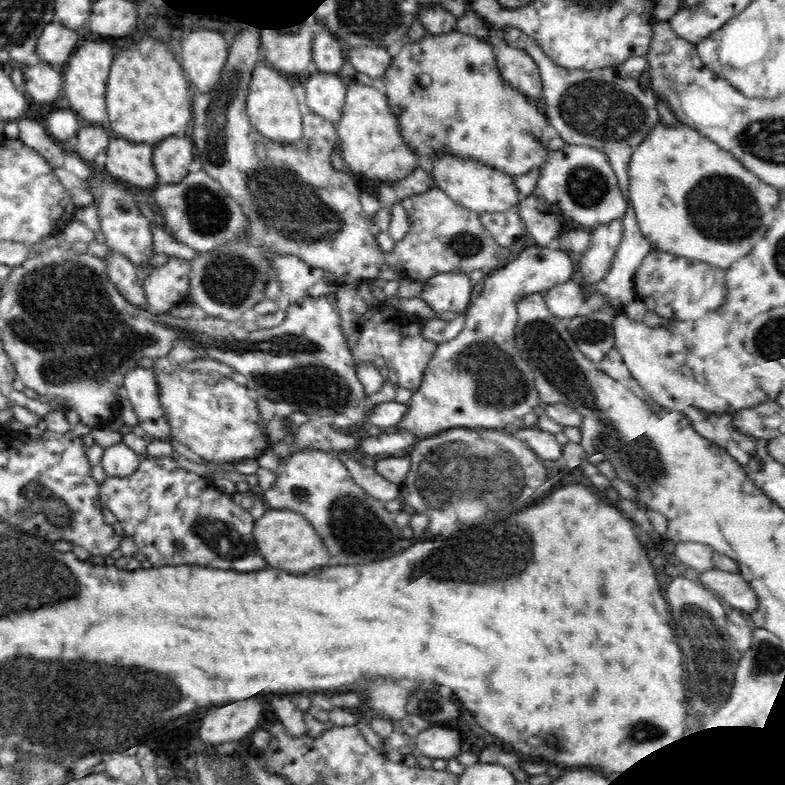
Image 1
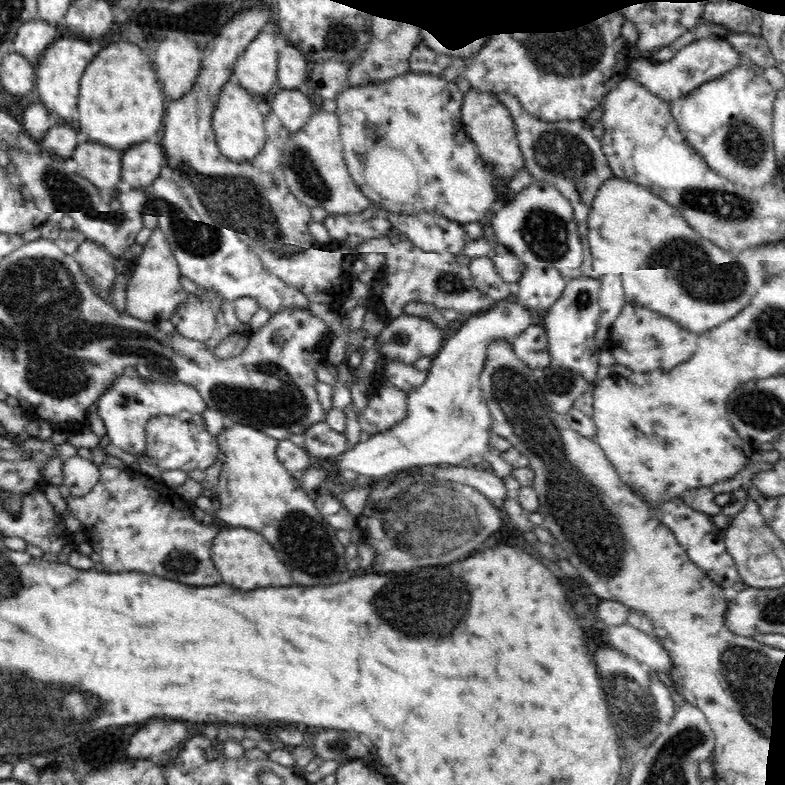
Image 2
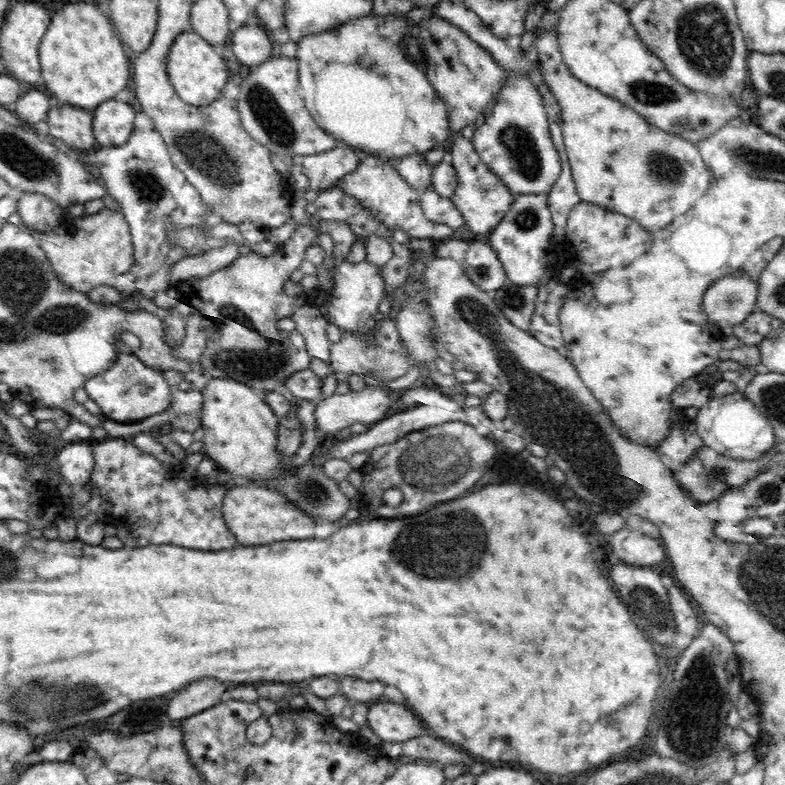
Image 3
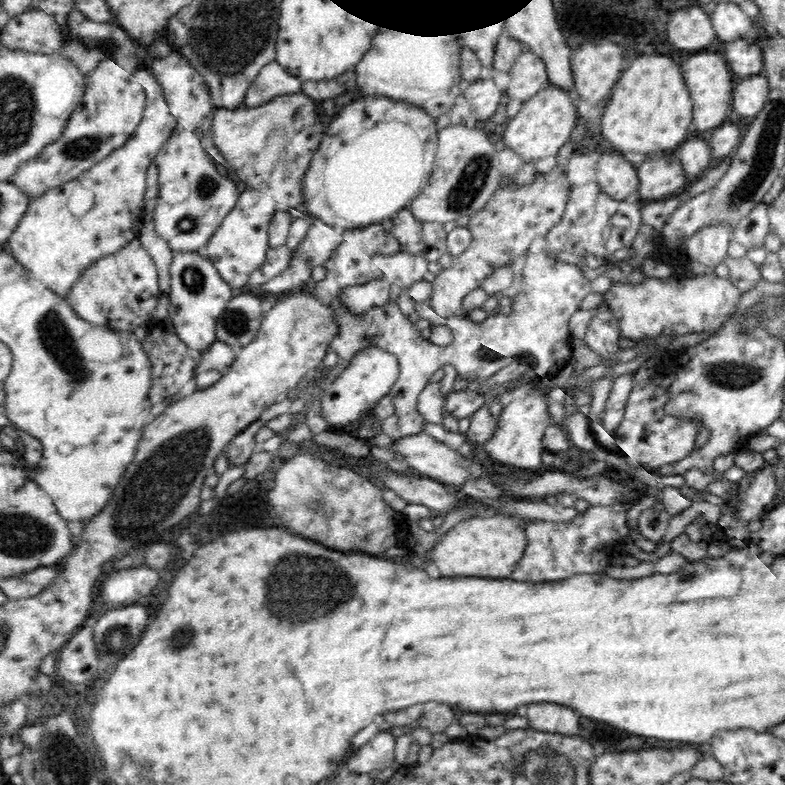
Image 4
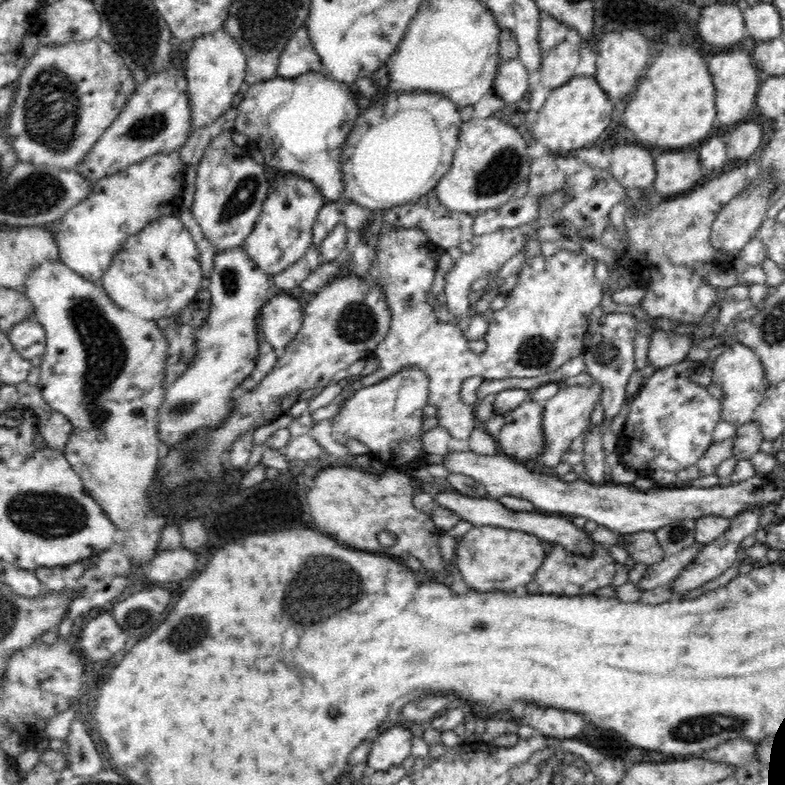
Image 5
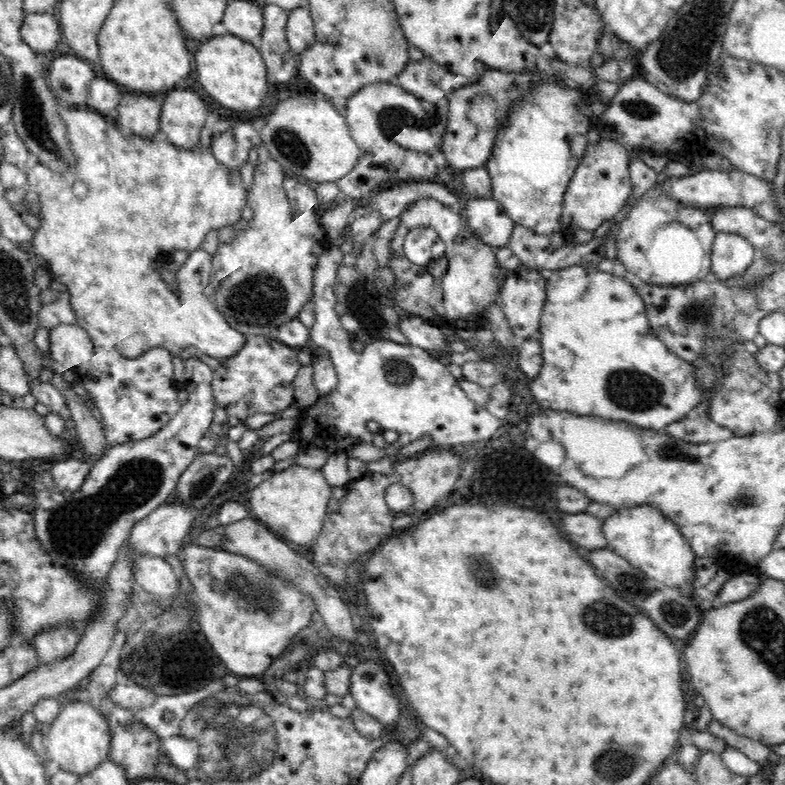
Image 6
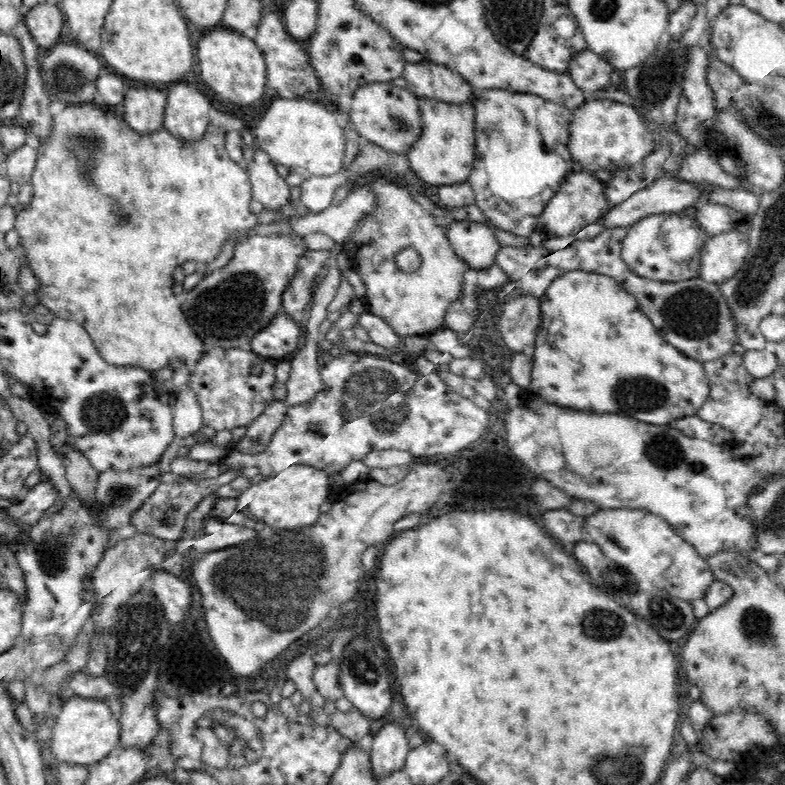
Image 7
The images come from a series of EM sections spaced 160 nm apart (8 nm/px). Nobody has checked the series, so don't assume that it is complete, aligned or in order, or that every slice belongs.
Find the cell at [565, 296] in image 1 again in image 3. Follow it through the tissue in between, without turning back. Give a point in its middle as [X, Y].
[482, 265]

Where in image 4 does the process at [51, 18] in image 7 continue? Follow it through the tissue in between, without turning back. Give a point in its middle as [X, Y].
[749, 96]

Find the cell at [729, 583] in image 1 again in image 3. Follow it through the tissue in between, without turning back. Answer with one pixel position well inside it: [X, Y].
[633, 548]

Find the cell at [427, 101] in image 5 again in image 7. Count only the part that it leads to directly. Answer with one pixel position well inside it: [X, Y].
[384, 115]

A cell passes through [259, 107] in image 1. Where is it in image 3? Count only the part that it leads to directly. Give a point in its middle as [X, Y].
[197, 73]

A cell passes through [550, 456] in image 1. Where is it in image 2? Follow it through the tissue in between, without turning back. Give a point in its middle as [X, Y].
[493, 488]

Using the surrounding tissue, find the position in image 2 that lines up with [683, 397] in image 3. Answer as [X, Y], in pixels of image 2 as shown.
[706, 503]

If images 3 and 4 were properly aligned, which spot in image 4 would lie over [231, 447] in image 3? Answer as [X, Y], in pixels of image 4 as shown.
[517, 477]

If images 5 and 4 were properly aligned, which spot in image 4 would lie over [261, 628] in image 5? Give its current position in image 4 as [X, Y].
[247, 634]

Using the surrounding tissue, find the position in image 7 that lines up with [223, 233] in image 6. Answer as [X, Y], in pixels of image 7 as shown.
[224, 231]

